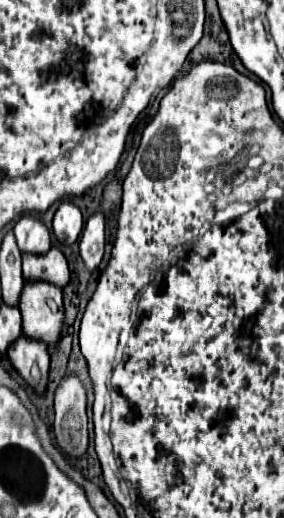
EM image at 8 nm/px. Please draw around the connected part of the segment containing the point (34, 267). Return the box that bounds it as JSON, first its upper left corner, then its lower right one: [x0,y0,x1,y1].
[22,247,70,289]

